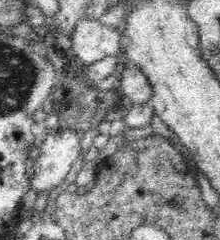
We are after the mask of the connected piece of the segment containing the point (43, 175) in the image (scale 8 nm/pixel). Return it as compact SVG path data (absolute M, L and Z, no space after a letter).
M64 125L59 130L49 132L40 147L41 153L33 165L34 176L31 188L49 191L63 183L73 162L79 157L80 137L72 125Z

